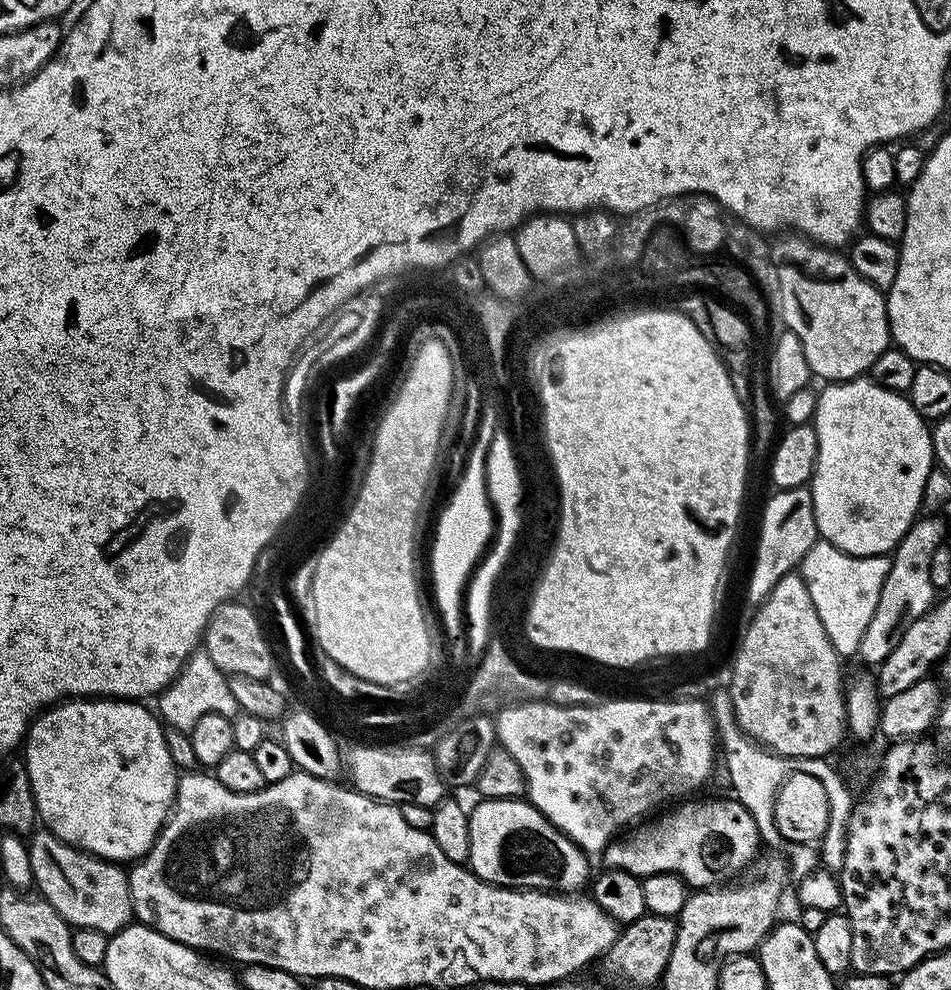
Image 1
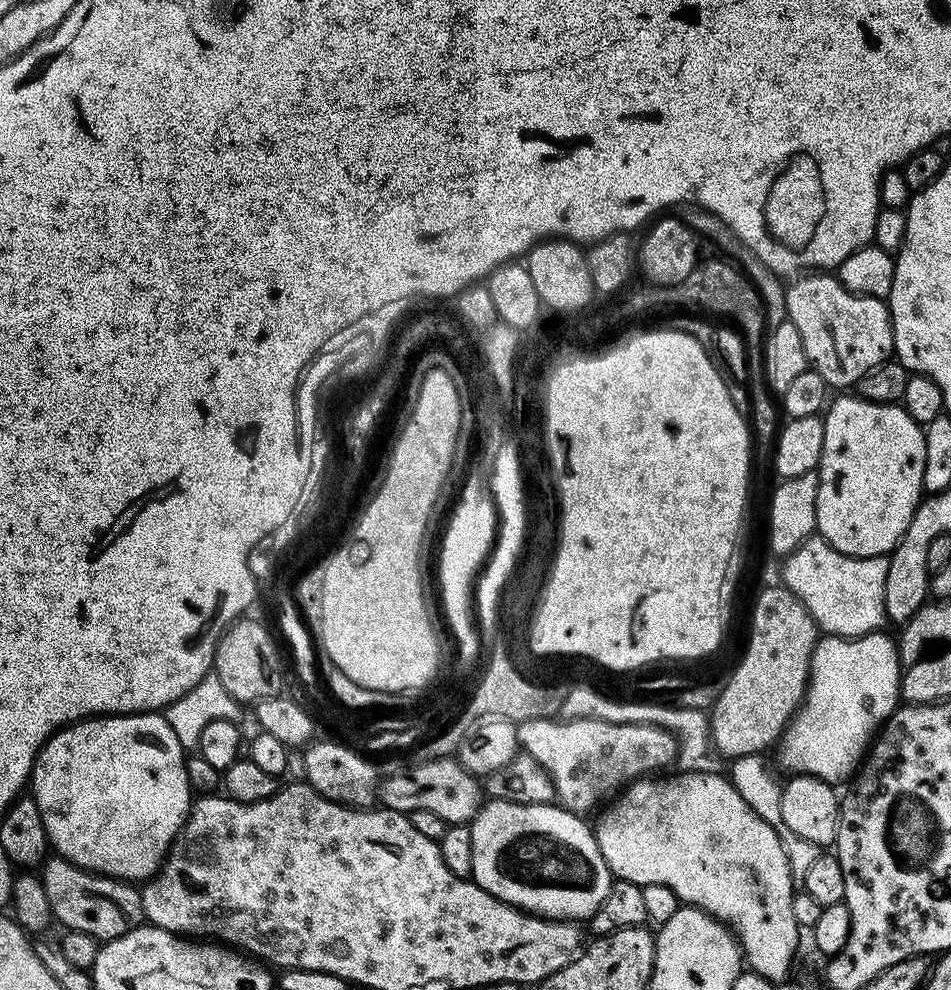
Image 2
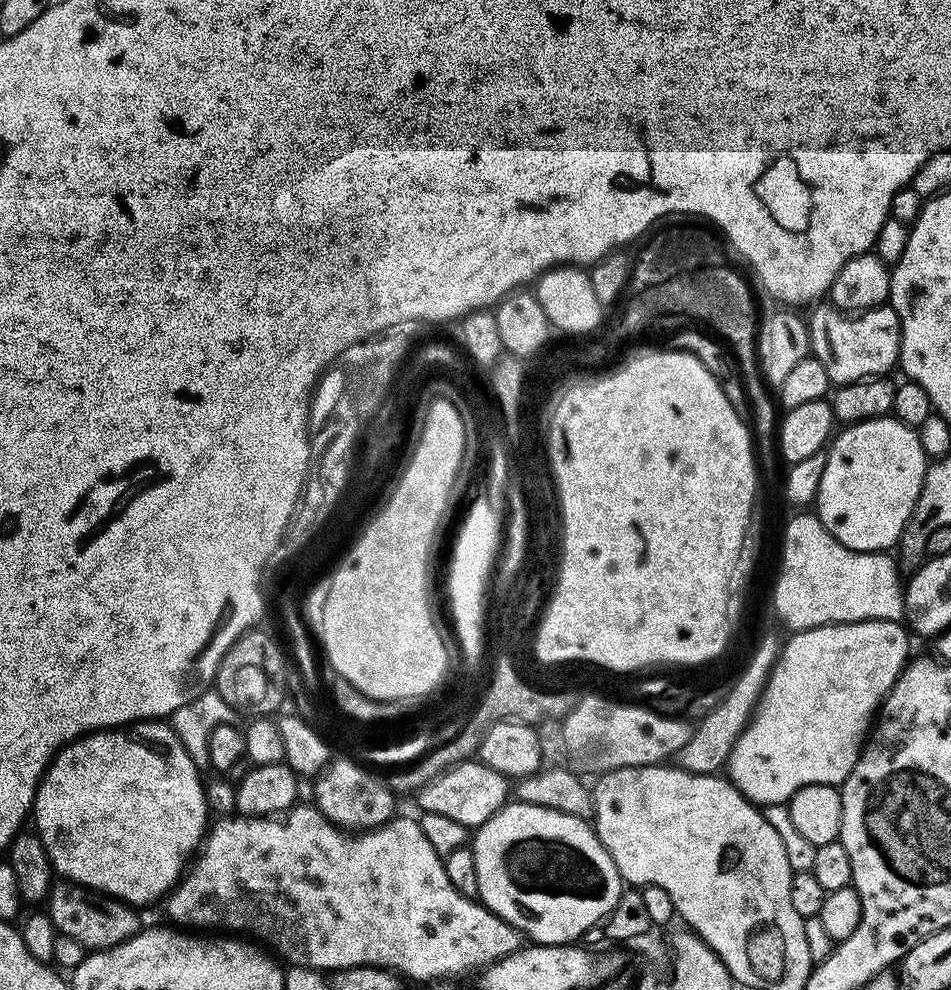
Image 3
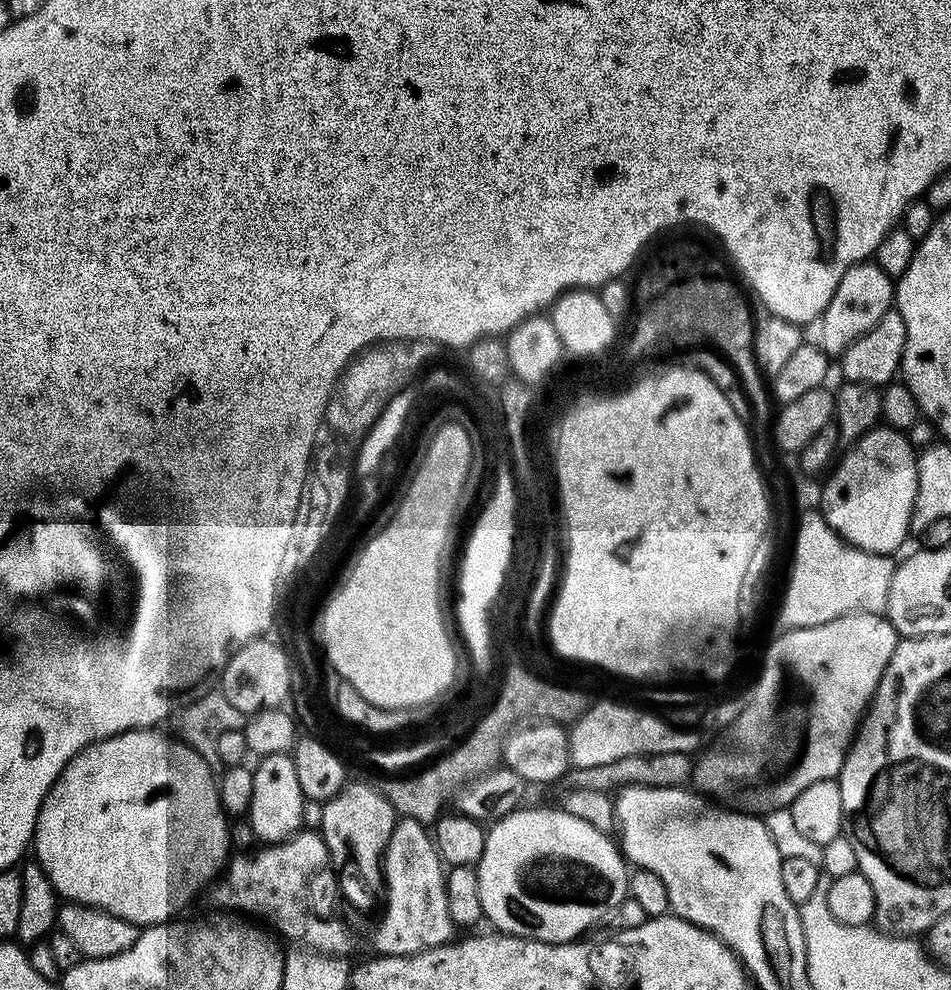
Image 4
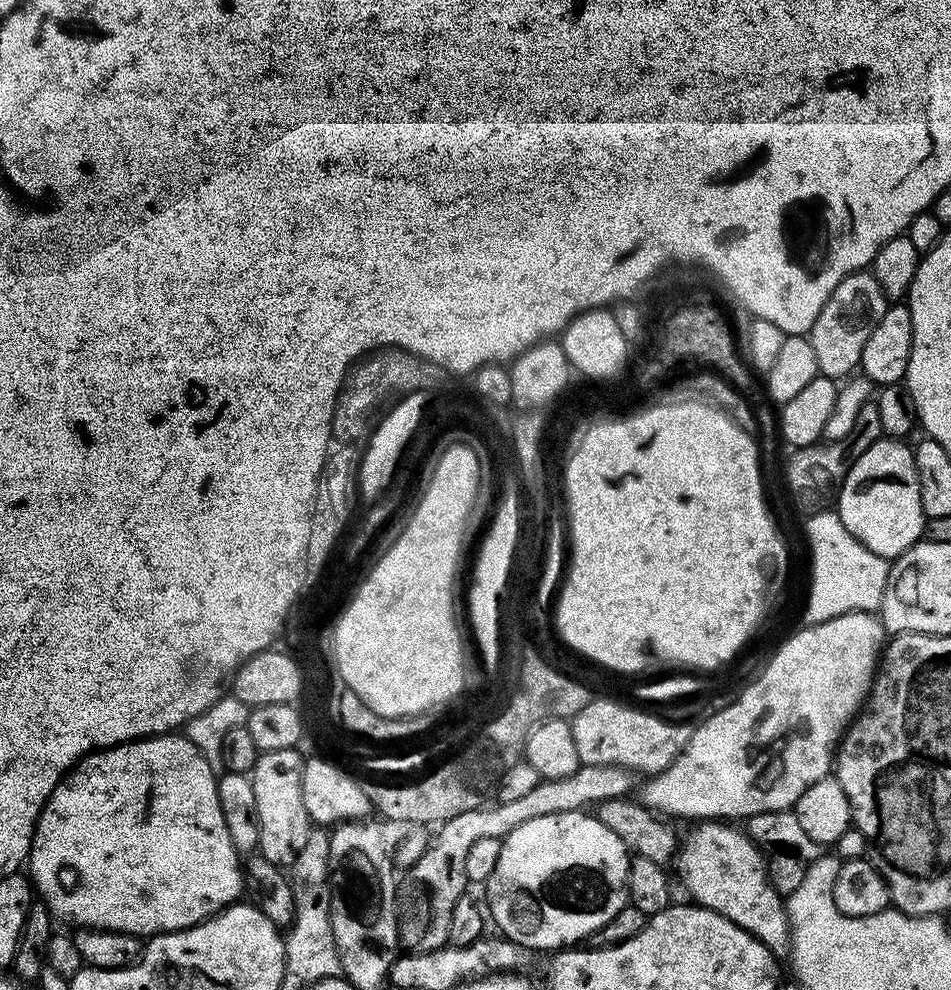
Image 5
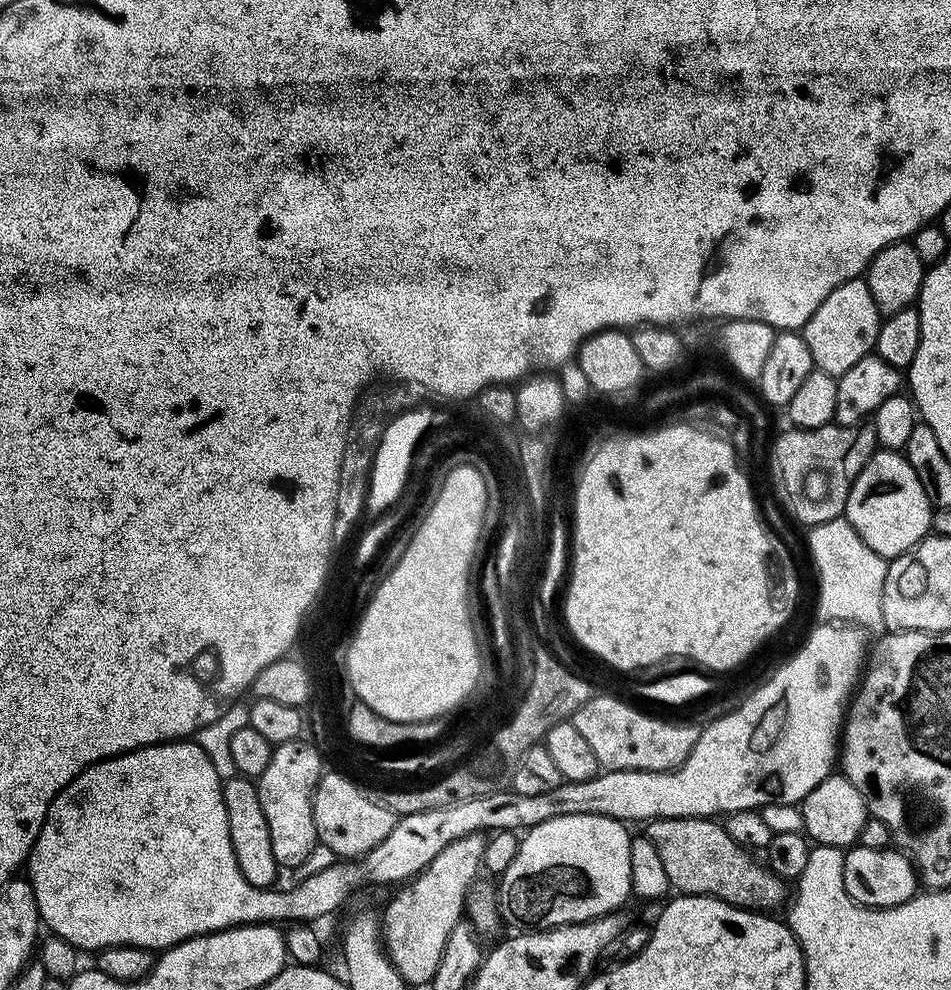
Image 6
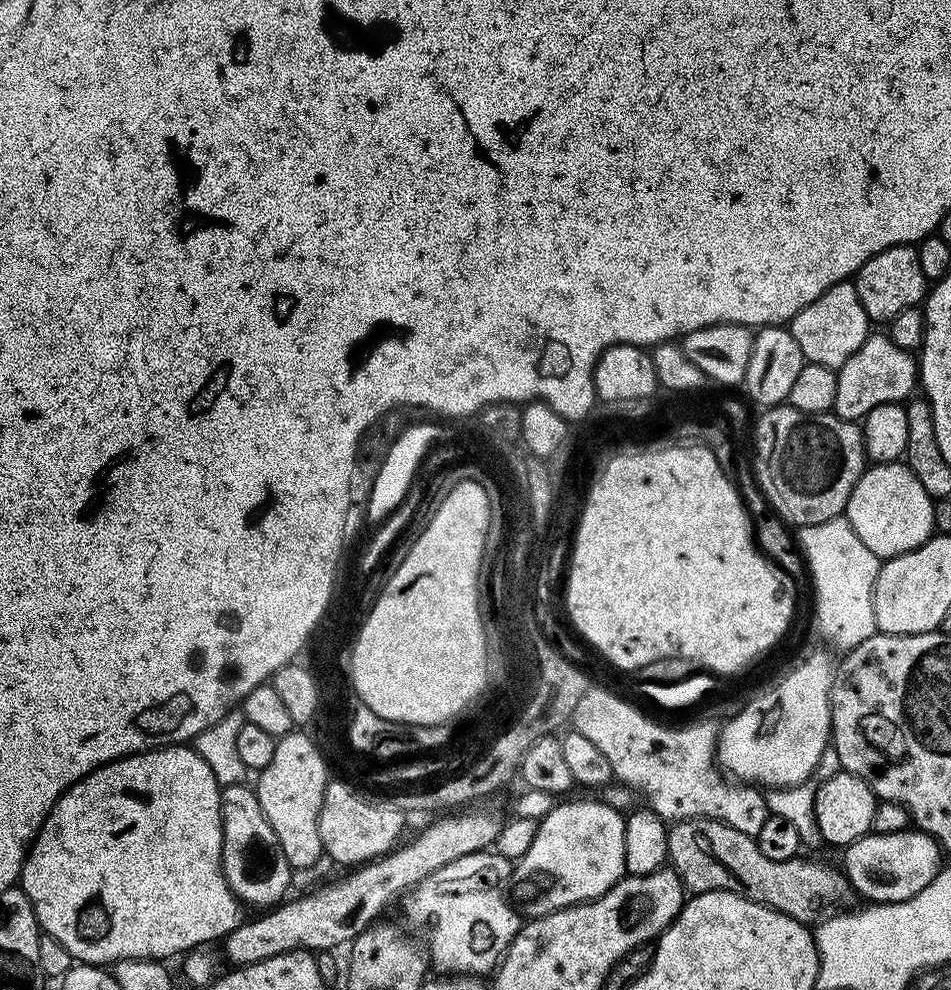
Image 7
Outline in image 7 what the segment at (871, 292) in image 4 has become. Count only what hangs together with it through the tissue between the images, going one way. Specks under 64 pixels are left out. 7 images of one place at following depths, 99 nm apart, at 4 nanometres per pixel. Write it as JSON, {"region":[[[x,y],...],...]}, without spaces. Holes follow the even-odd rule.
{"region":[[[851,279],[841,284],[830,286],[826,294],[814,298],[810,306],[798,310],[798,314],[790,322],[794,342],[798,342],[805,361],[810,364],[821,364],[827,368],[838,370],[866,342],[870,335],[870,321],[862,302],[858,298],[858,290]]]}

